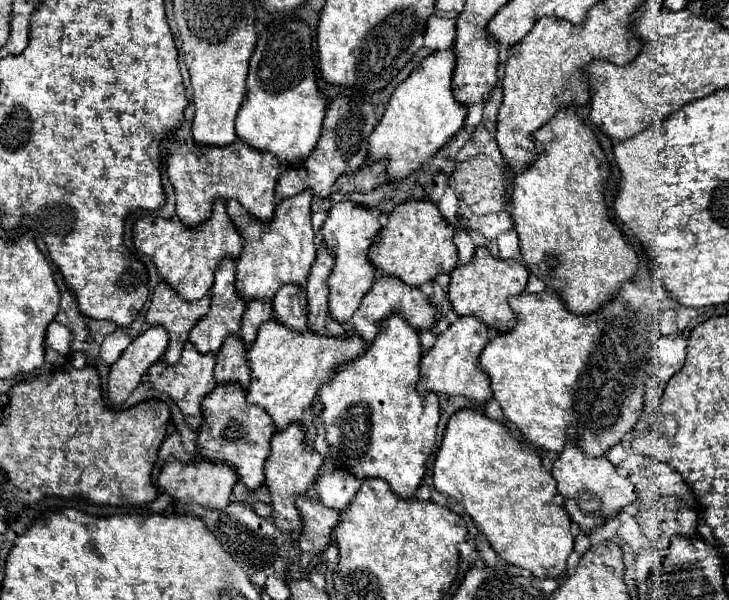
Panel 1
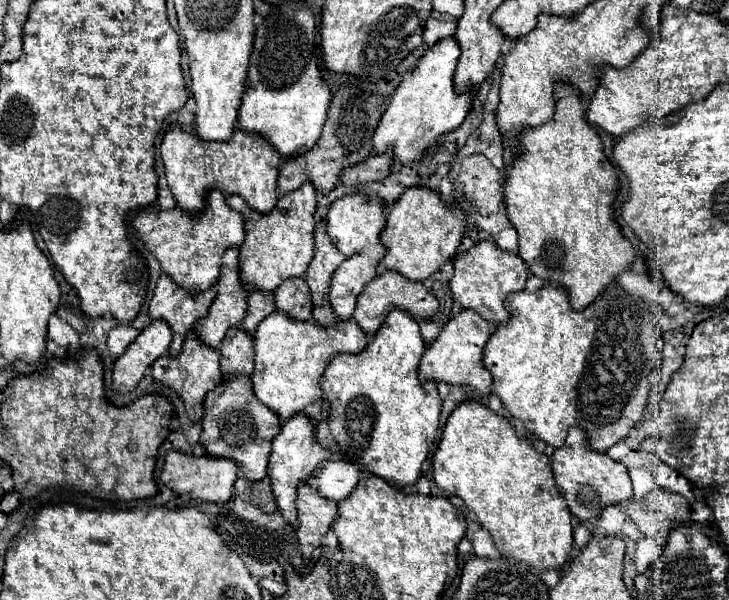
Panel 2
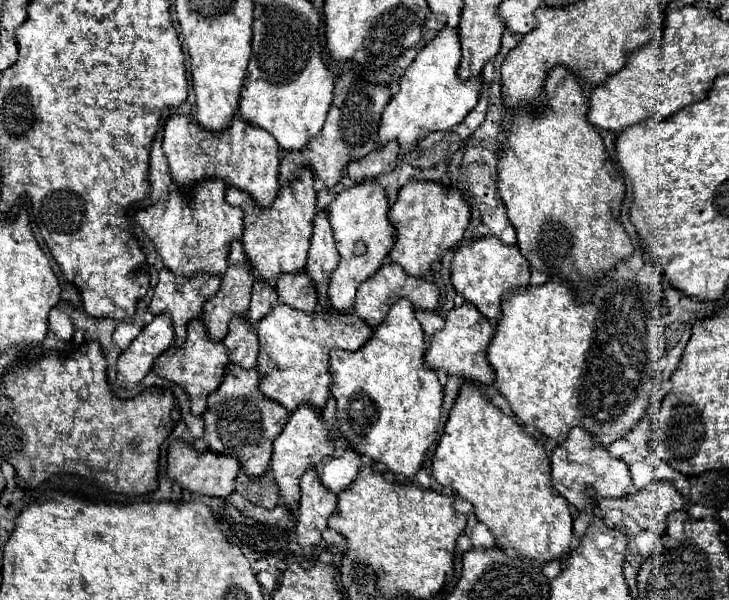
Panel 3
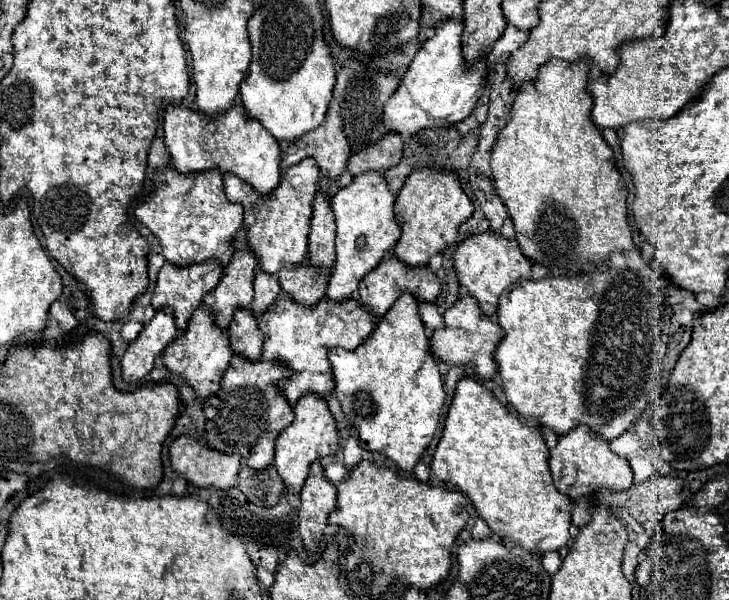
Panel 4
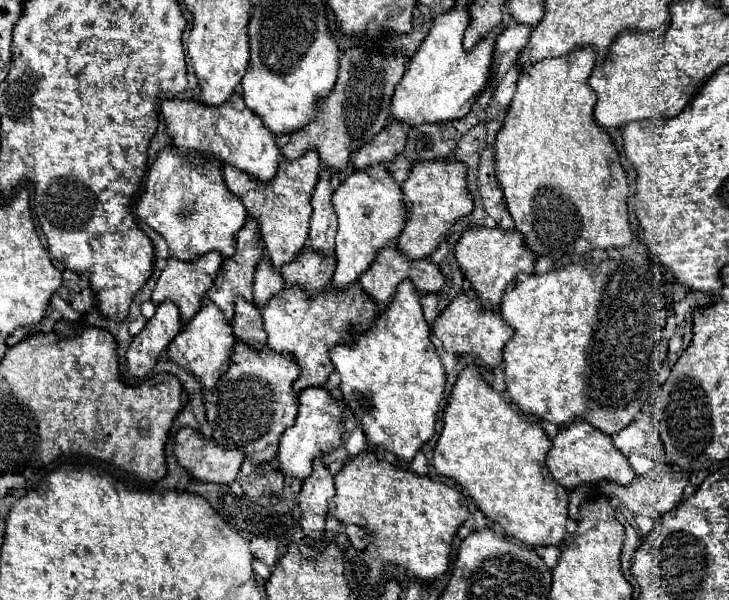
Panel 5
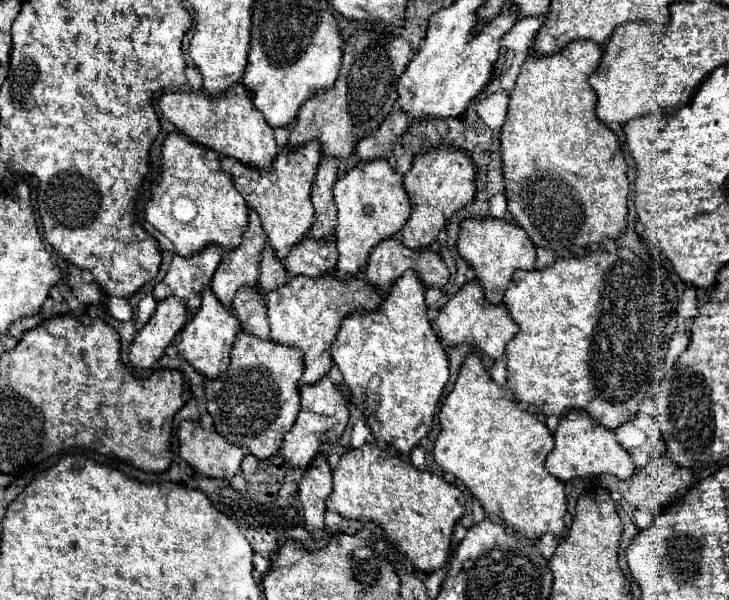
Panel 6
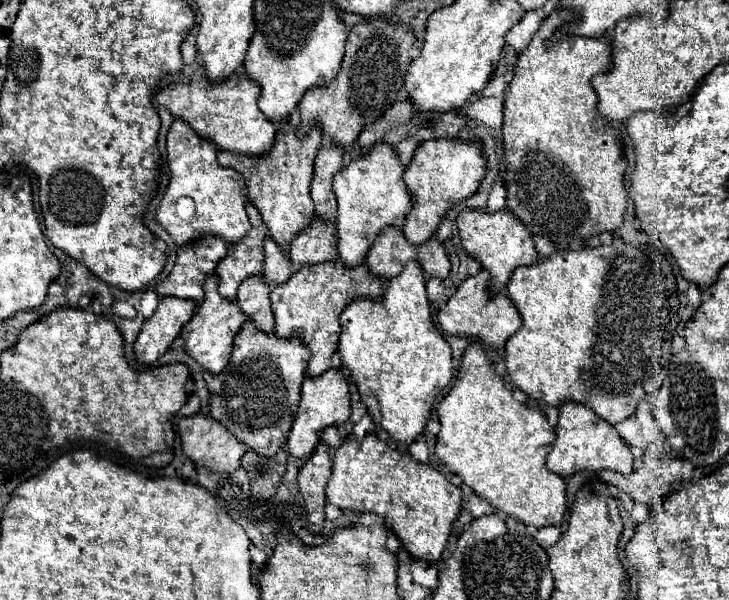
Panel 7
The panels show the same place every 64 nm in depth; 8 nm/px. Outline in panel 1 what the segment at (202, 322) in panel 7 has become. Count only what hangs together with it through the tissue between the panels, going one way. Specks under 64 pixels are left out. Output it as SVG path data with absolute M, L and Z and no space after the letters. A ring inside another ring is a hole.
M186 342L184 350L182 350L182 358L176 366L170 366L164 360L158 360L148 370L148 376L150 376L148 384L156 390L162 390L162 392L170 394L176 400L182 414L186 416L187 423L194 431L198 431L202 424L201 402L204 400L204 396L216 388L214 364L216 364L216 354L200 354L192 346L192 342Z

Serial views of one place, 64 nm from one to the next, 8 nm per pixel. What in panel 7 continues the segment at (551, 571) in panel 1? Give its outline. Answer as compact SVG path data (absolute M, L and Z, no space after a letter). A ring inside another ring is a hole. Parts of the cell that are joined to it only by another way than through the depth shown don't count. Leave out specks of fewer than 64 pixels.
M472 342L472 344L466 348L466 352L464 352L464 356L462 356L460 370L458 370L458 374L456 374L456 384L452 386L452 390L448 392L448 396L438 404L438 420L440 420L440 432L438 432L438 436L436 436L436 456L448 466L450 472L458 474L458 476L464 480L464 484L470 486L480 498L488 500L496 512L506 514L506 516L514 516L516 520L524 522L526 526L532 524L532 526L536 526L536 528L550 526L550 524L562 524L562 522L564 522L564 510L566 510L566 486L564 486L564 478L558 476L558 474L554 474L554 472L550 472L550 470L546 468L546 456L548 456L548 452L552 450L552 444L554 444L554 438L556 438L556 430L554 430L554 426L548 424L548 416L546 416L540 408L528 406L526 402L520 402L520 400L514 398L514 392L508 388L506 380L496 372L496 366L492 364L490 356L484 352L484 348L482 348L480 342Z

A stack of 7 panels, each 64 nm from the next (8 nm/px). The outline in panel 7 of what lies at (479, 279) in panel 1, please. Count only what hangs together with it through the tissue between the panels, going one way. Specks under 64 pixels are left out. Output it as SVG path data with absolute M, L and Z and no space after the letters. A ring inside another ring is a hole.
M504 208L500 212L464 210L458 214L456 224L460 228L460 238L462 238L466 252L476 256L476 260L482 264L482 268L492 274L490 286L492 286L494 294L498 294L506 288L514 268L530 266L538 260L538 252L536 252L532 234L526 230L526 226L508 208Z

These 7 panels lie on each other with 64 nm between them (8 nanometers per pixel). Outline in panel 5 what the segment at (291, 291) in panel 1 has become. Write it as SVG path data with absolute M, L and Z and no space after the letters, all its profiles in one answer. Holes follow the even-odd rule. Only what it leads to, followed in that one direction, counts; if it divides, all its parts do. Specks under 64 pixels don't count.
M302 250L292 262L280 268L282 276L290 284L300 284L308 290L308 294L318 294L328 288L334 274L336 256L322 254L316 250Z

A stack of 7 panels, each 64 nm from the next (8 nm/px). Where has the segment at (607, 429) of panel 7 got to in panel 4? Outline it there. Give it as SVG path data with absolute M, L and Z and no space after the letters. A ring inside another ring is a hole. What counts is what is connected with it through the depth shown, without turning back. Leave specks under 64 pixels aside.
M576 426L568 434L558 436L558 444L554 450L550 450L548 466L554 478L554 486L570 496L572 500L596 492L598 488L610 488L610 490L624 490L632 486L632 468L630 464L614 454L606 440L602 440L596 432L592 432L588 426Z

